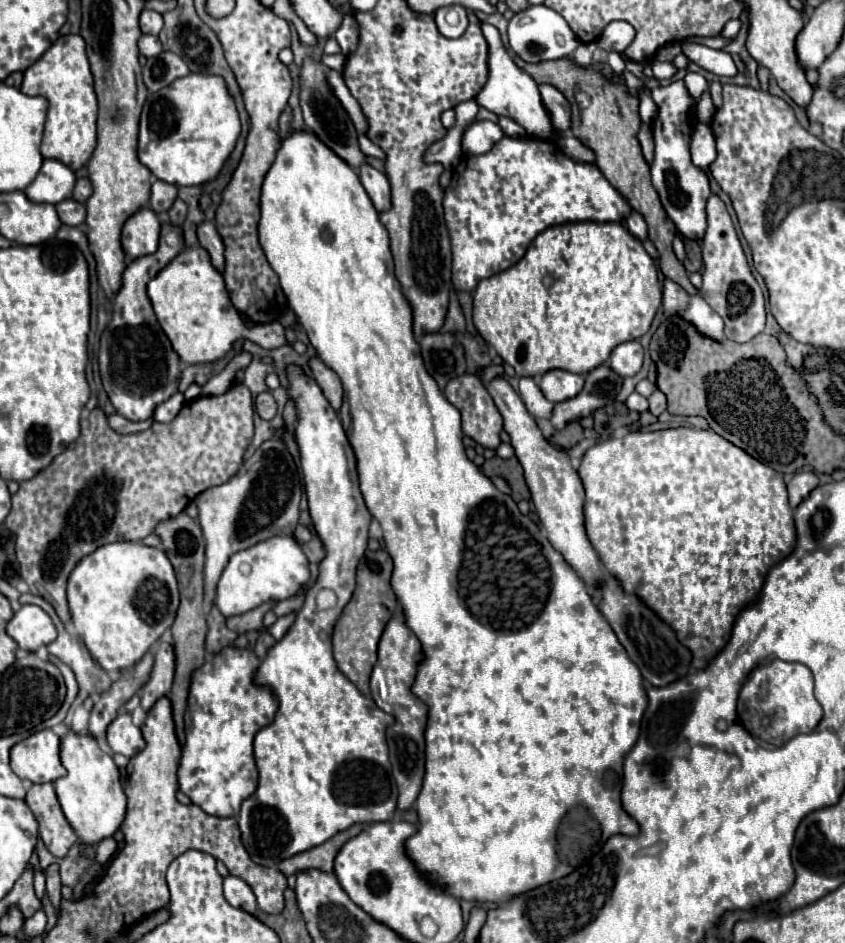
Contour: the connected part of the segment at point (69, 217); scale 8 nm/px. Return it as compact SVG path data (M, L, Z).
M72 198L58 202L56 212L58 212L58 218L62 220L62 224L66 224L66 226L80 226L86 220L84 204L80 204Z

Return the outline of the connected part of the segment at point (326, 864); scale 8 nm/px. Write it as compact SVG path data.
M354 824L350 826L348 830L336 834L334 838L330 838L328 842L312 848L312 850L306 850L306 852L300 852L284 862L278 864L280 872L284 876L290 876L290 874L298 874L298 872L304 872L304 870L322 870L322 872L332 872L332 862L334 862L334 856L338 854L338 850L350 840L354 838L356 834L360 834L362 826L360 824Z

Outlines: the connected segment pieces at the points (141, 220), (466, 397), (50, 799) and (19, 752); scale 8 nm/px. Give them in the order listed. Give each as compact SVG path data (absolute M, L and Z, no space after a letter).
M142 208L130 216L122 228L122 248L128 260L136 260L146 254L154 254L158 248L160 222L150 208Z
M462 374L444 388L446 398L462 414L462 430L484 448L500 446L502 416L490 398L482 380L474 374Z
M32 784L26 794L26 804L38 820L40 836L46 848L56 856L62 858L68 848L78 842L76 832L72 830L70 822L66 820L60 802L56 798L52 784Z
M52 730L28 736L10 750L10 766L30 782L54 782L66 774L60 762L60 738Z

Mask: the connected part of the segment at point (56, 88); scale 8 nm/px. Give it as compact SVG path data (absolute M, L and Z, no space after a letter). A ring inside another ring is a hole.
M78 34L60 36L50 50L24 72L20 90L24 94L44 96L48 100L42 156L64 162L74 172L80 170L96 148L96 94L92 90L92 74L84 40Z

